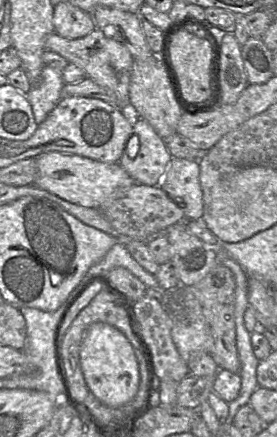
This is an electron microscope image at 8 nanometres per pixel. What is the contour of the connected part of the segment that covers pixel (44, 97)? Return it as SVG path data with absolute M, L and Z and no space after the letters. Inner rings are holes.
M45 50L42 54L43 69L38 84L27 93L35 122L42 123L61 99L65 85L62 74L69 62L61 55Z

